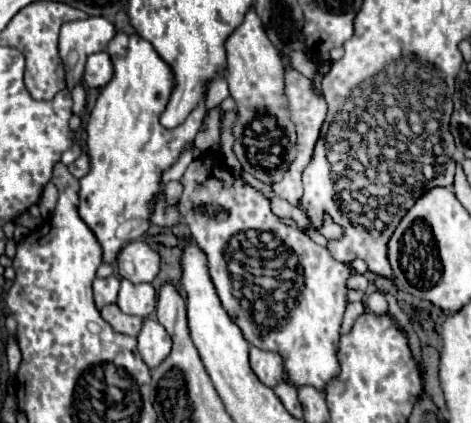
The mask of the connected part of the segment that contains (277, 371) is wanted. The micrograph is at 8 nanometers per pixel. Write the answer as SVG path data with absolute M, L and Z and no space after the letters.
M250 346L250 366L254 374L260 378L260 382L264 382L270 388L284 380L284 360L280 358L280 354L272 354L256 346Z

